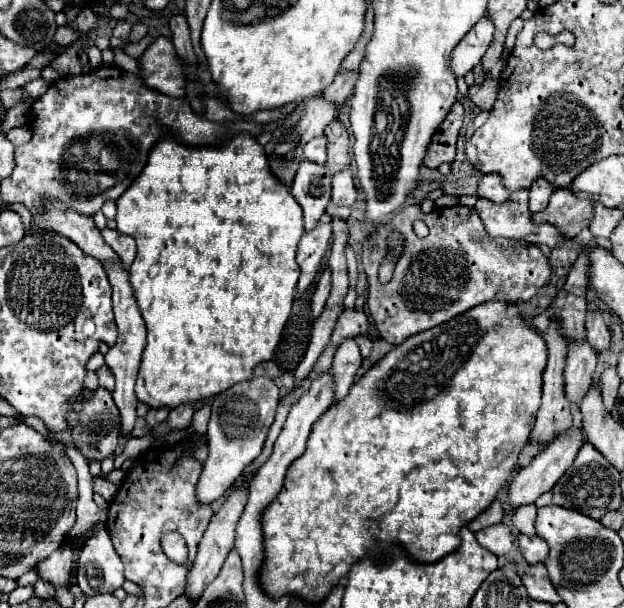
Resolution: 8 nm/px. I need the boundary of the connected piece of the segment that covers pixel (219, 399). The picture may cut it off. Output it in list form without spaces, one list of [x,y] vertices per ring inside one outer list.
[[[257,377],[237,383],[211,399],[211,419],[207,429],[209,457],[203,463],[203,473],[197,485],[199,501],[213,503],[219,499],[225,491],[231,489],[243,469],[259,457],[269,427],[275,419],[279,399],[279,387],[271,379],[259,379],[257,383]]]

